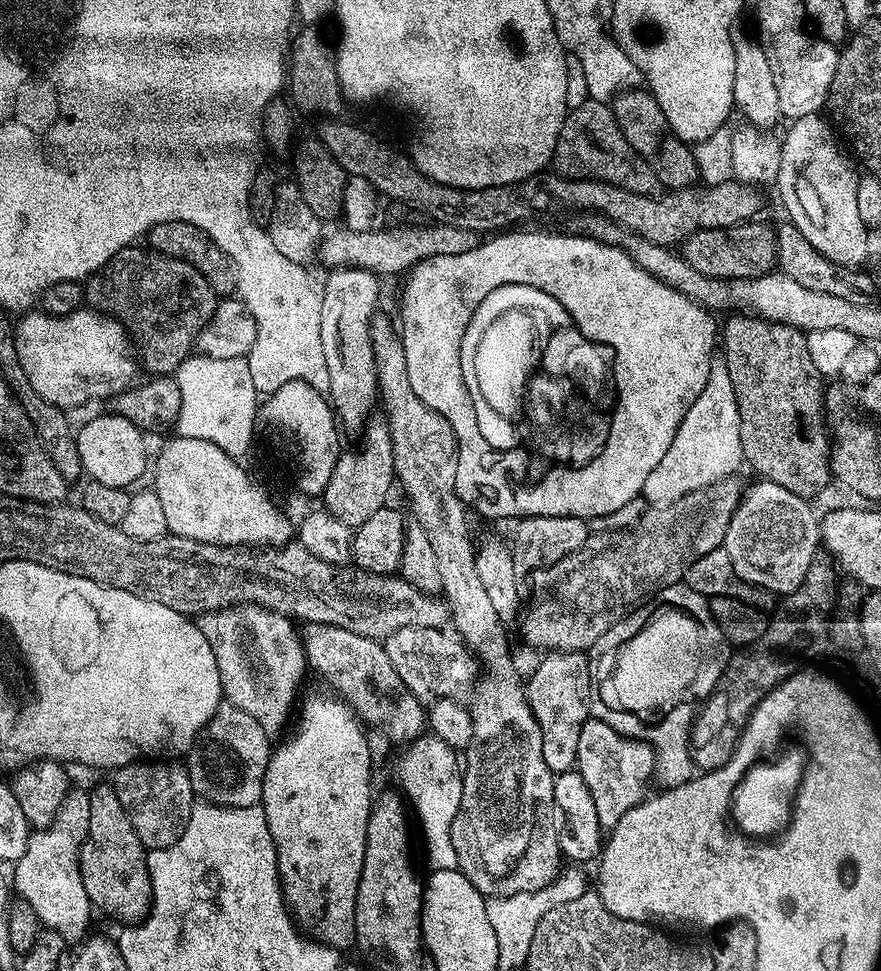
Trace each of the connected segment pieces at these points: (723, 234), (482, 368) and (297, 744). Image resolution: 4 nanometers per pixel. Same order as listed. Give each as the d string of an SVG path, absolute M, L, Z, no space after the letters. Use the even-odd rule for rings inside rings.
M753 218L747 222L731 224L728 228L703 228L701 232L693 232L682 244L684 260L704 276L734 280L765 276L777 267L776 230L771 223L759 224L758 221Z
M506 286L502 288L502 292L508 292L508 296L504 296L504 302L502 302L504 304L504 310L500 314L502 318L496 320L494 326L484 334L478 350L474 374L476 374L476 386L480 388L480 394L482 394L482 402L486 402L490 410L496 410L496 414L512 414L518 406L524 378L532 362L536 360L536 344L540 340L540 334L534 334L532 338L530 320L520 314L524 312L520 308L520 298L526 298L526 296L530 298L530 294L532 296L542 296L542 294L536 294L532 288L524 288L524 286Z
M335 695L308 696L304 705L299 705L300 717L295 717L296 729L281 742L271 749L266 766L266 774L262 782L262 794L260 804L266 814L266 826L270 830L270 838L276 847L276 872L280 876L280 889L284 895L284 903L287 904L293 920L302 929L305 936L313 939L318 944L324 944L328 948L345 950L352 948L356 942L356 899L358 898L358 882L362 874L362 866L366 858L366 826L372 813L374 803L374 791L372 792L372 752L368 749L368 740L364 737L365 729L351 706L345 704Z

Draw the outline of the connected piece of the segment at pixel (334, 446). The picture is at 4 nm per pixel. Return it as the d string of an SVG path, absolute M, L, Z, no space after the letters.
M301 380L288 382L267 395L257 411L257 425L268 434L270 454L285 458L297 488L308 496L323 495L342 451L340 428L327 397Z

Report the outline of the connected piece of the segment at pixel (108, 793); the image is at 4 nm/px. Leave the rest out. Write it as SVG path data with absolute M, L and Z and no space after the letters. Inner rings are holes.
M104 782L91 789L88 801L90 818L86 838L80 846L82 886L86 886L88 900L97 913L105 912L110 919L121 920L121 925L131 926L143 920L152 907L146 849L134 834L111 783Z

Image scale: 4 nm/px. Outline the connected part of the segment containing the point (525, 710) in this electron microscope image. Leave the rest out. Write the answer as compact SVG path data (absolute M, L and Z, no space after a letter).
M518 690L518 698L470 698L470 711L472 737L462 752L462 802L452 826L456 867L485 898L532 892L550 883L562 867L554 823L554 774L542 758L538 722L528 705L526 690Z

